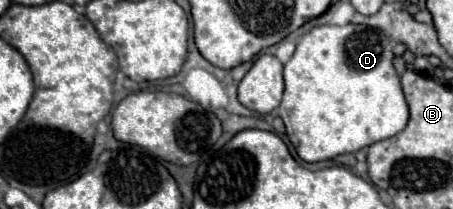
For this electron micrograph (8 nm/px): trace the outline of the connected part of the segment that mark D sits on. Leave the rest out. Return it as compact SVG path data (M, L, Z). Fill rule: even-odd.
M358 24L316 26L298 42L294 56L284 64L286 88L279 116L296 154L304 162L358 152L404 130L408 104L392 60L390 36Z

